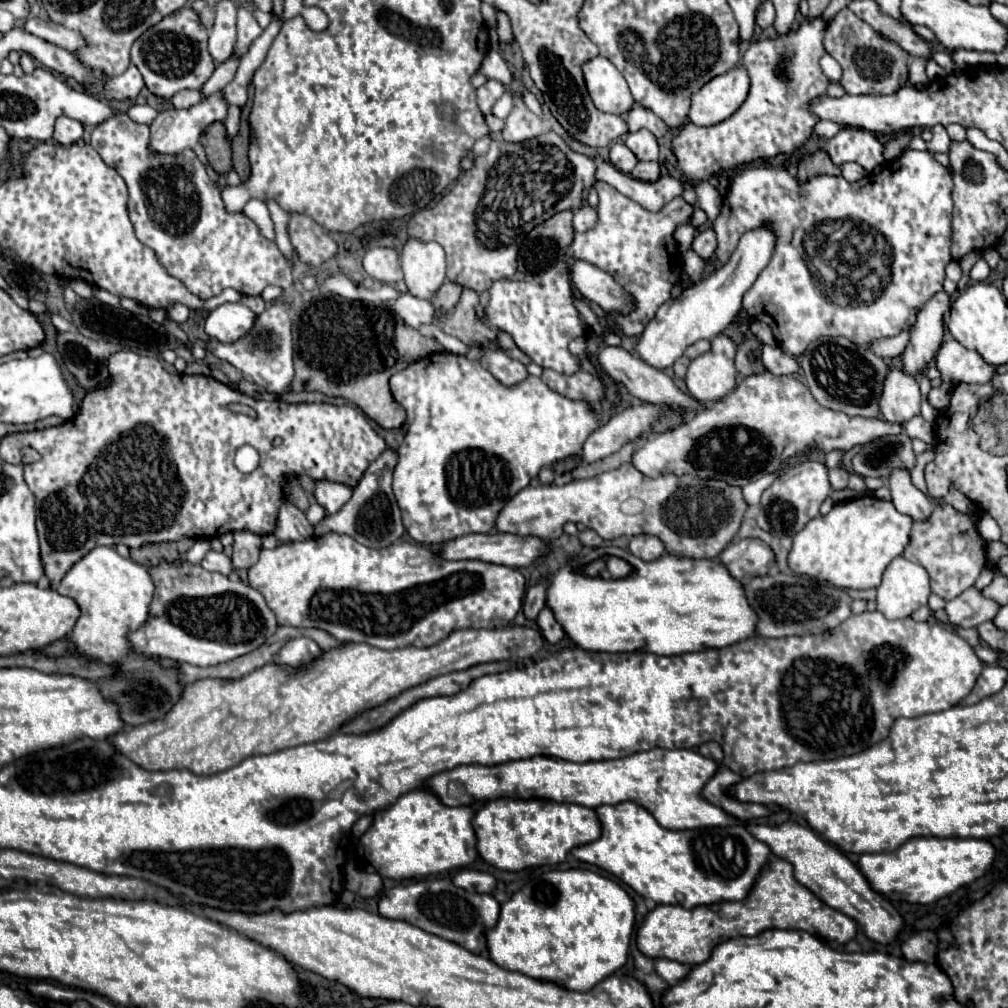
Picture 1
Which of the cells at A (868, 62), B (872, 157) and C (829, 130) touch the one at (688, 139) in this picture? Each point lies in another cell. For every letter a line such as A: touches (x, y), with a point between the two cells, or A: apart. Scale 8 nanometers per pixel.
A: touches (823, 38)
B: touches (805, 141)
C: touches (814, 126)

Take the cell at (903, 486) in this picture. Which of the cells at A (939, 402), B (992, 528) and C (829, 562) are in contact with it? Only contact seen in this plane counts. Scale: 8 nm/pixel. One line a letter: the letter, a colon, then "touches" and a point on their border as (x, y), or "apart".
A: apart
B: apart
C: touches (900, 511)

